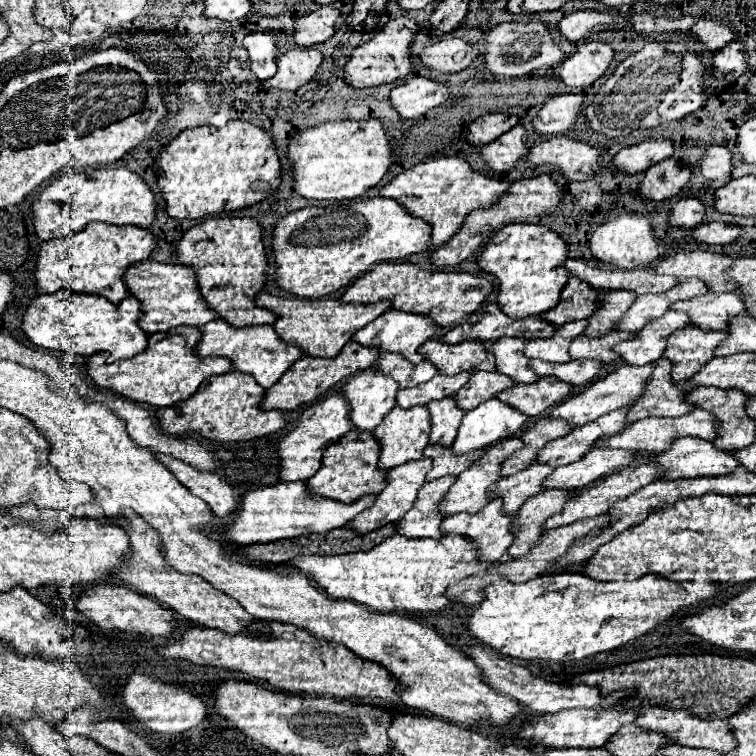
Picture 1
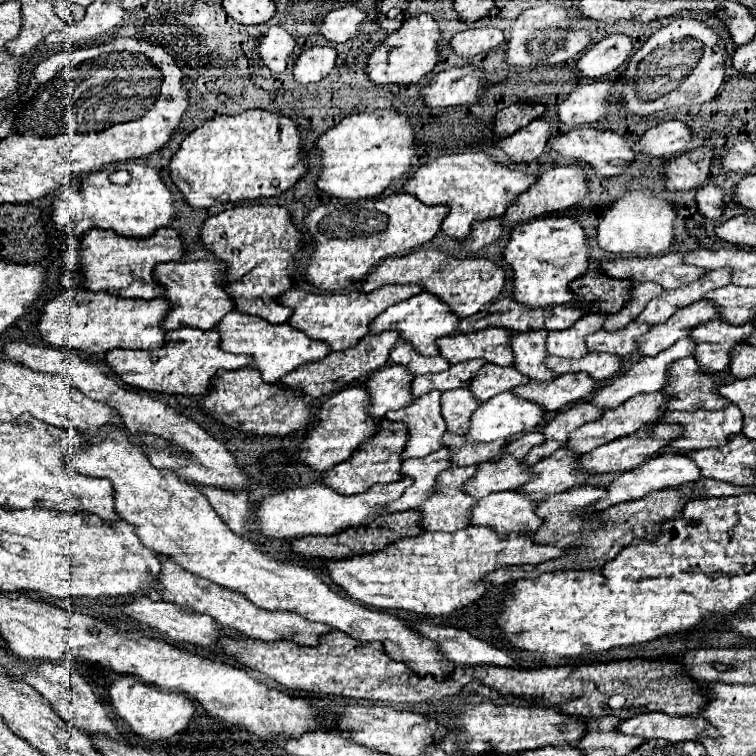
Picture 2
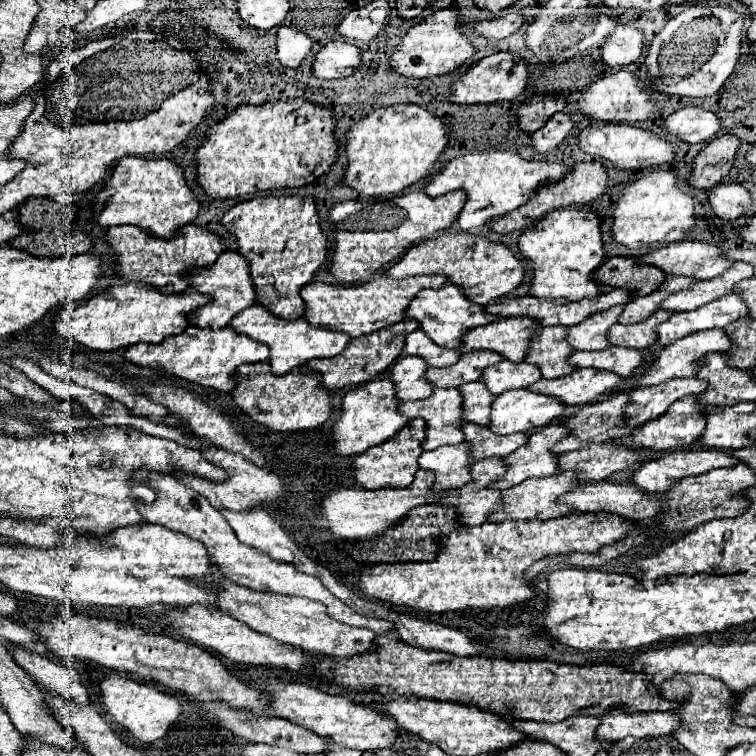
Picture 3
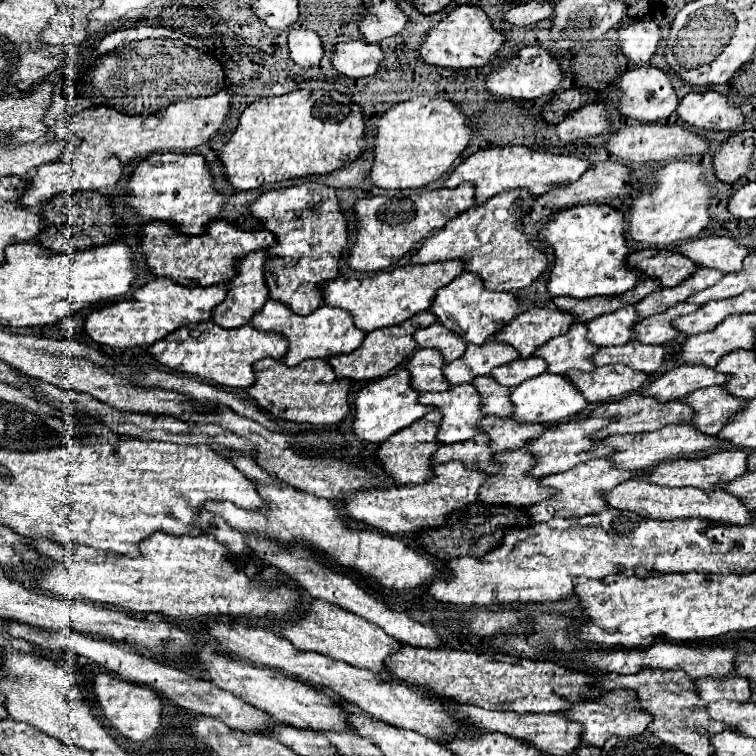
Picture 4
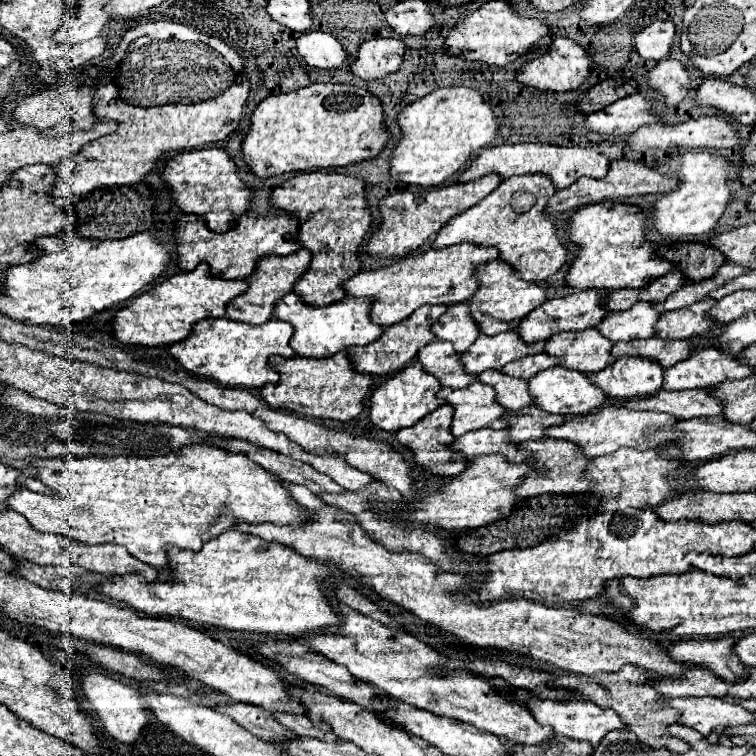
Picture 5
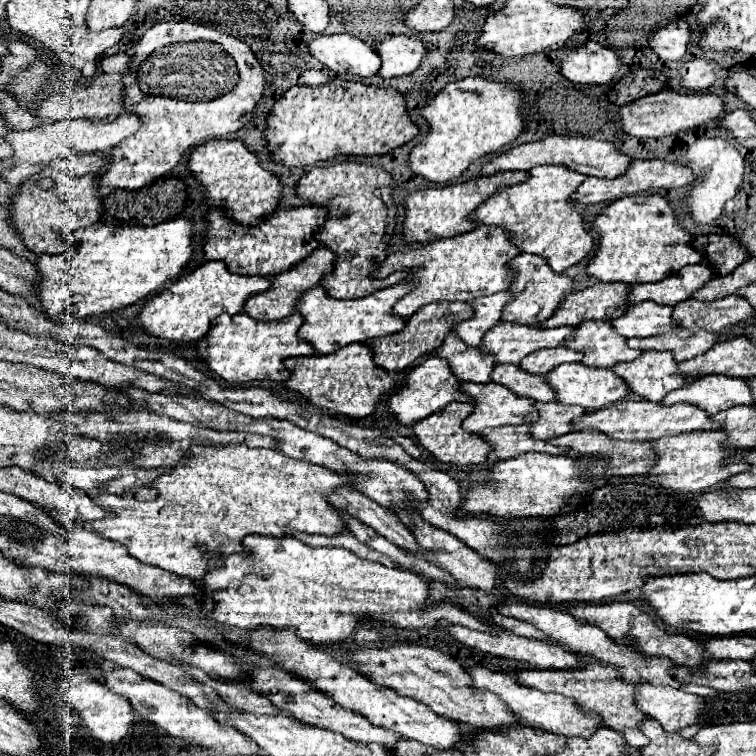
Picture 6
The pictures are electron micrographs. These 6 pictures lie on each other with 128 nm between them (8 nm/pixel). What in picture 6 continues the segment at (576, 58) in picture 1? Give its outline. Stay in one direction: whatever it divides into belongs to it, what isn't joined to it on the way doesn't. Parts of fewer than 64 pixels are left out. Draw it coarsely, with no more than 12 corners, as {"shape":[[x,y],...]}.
{"shape":[[688,22],[660,28],[650,48],[666,62],[690,54]]}

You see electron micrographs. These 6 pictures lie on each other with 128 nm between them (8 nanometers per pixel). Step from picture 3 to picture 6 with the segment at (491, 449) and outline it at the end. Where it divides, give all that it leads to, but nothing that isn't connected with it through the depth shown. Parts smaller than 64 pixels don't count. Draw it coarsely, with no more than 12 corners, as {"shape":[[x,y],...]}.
{"shape":[[536,402],[540,418],[532,432],[540,440],[570,432],[580,406]]}

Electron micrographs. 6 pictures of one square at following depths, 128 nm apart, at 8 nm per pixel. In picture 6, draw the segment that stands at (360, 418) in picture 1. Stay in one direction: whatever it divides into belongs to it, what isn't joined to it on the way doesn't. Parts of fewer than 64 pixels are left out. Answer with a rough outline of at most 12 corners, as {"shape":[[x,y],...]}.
{"shape":[[448,334],[440,358],[464,382],[488,384],[494,356]]}

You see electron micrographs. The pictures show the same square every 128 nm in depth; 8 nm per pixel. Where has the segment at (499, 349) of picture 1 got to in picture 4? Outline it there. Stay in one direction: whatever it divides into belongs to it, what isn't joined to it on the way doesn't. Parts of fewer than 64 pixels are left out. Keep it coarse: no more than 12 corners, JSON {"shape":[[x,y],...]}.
{"shape":[[586,324],[544,342],[534,354],[548,370],[592,372],[600,348],[586,334]]}

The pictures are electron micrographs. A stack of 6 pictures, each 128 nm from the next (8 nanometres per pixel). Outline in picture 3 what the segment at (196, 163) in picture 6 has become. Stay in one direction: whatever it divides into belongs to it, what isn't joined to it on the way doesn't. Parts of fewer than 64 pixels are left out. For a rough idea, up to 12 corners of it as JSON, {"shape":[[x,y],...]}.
{"shape":[[126,156],[96,194],[102,226],[172,238],[200,212],[184,168]]}

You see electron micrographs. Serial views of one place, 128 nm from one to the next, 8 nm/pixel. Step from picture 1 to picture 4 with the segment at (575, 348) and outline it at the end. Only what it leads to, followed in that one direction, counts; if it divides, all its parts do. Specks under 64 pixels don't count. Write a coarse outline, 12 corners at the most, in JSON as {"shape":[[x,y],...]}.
{"shape":[[664,314],[640,320],[636,340],[666,344],[680,332]]}

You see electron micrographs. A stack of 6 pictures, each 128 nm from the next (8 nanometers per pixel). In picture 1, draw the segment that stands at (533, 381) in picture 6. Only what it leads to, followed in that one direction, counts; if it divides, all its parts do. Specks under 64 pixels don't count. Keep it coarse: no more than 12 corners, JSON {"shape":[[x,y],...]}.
{"shape":[[454,396],[426,404],[432,442],[450,446],[466,412]]}

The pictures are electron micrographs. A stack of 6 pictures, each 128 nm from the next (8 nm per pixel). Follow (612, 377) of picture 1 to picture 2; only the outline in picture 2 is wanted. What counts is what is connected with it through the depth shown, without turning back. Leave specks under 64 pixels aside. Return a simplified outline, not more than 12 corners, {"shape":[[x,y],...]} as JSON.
{"shape":[[682,338],[658,356],[632,364],[590,402],[616,408],[670,382],[668,366],[692,356],[696,344]]}

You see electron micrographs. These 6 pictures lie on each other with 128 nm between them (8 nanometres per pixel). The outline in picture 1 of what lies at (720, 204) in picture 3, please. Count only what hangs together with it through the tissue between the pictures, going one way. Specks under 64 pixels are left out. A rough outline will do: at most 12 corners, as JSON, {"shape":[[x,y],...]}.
{"shape":[[696,196],[672,206],[670,224],[694,228],[706,216],[704,202]]}

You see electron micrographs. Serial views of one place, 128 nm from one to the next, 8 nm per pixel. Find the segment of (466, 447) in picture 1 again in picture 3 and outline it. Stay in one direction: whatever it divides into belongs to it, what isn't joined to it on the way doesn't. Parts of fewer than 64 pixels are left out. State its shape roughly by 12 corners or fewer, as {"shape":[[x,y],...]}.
{"shape":[[508,390],[492,404],[496,434],[532,432],[566,412],[554,396]]}

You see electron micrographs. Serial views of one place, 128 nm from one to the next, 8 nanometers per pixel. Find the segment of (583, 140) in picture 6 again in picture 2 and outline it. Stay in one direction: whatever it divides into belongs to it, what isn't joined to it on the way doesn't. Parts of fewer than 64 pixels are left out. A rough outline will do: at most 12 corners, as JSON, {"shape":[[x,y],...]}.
{"shape":[[464,152],[418,168],[404,190],[450,206],[442,230],[464,240],[536,180]]}

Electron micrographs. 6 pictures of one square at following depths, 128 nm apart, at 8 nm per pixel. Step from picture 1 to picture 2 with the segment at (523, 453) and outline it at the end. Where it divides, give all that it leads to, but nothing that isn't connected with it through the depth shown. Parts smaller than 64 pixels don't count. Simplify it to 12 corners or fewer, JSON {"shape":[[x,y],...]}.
{"shape":[[580,402],[560,410],[530,451],[539,460],[576,428],[602,418],[606,408]]}

